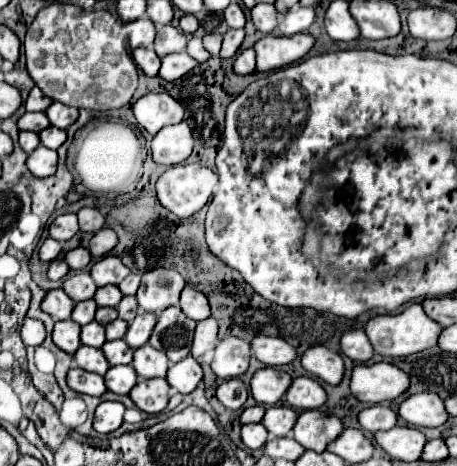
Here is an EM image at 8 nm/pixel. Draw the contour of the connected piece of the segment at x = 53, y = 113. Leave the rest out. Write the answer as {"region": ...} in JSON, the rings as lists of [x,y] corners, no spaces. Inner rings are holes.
{"region":[[[56,101],[56,103],[52,103],[52,107],[48,107],[46,115],[48,115],[48,119],[50,119],[50,123],[54,127],[66,129],[66,127],[70,127],[78,119],[78,109],[76,107],[68,107],[68,105]]]}

